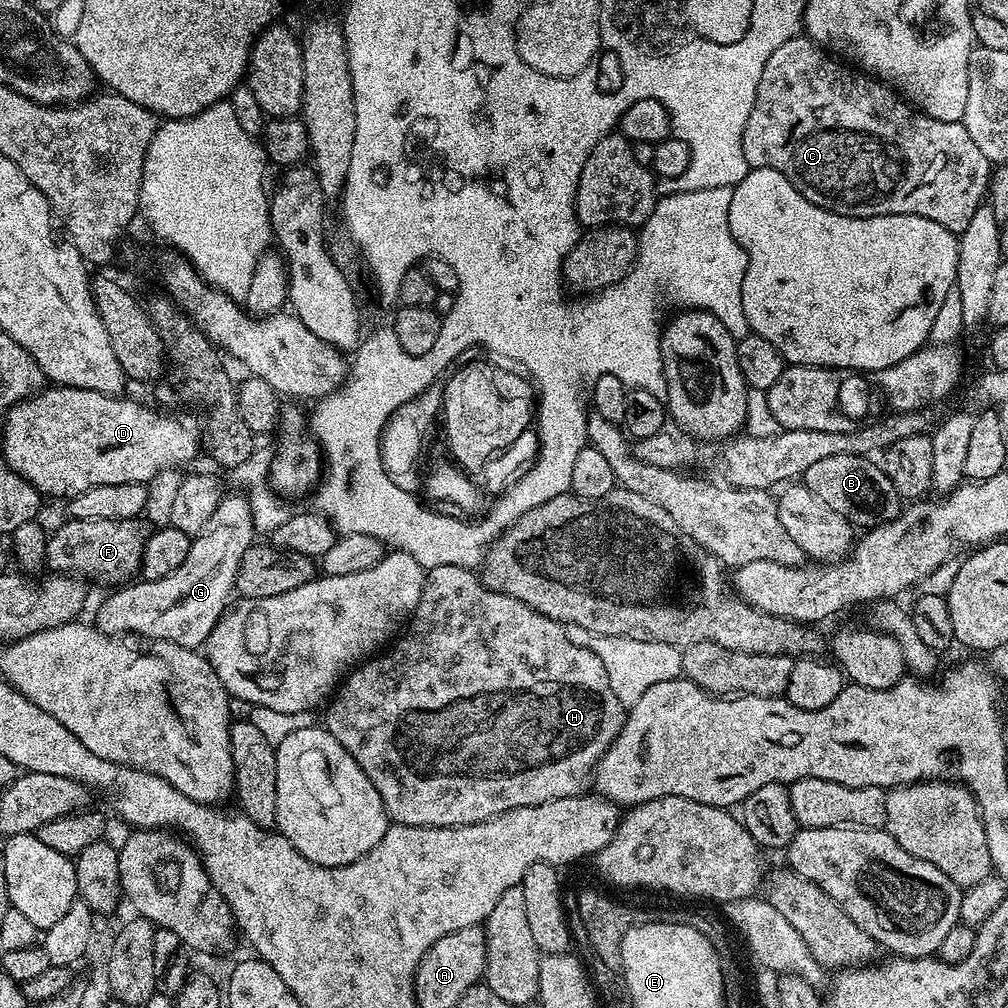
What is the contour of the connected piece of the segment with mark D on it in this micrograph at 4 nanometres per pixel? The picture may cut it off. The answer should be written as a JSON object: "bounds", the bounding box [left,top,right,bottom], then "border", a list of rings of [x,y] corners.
{"bounds":[2,387,202,498],"border":[[[45,387],[15,404],[3,417],[2,455],[18,475],[29,480],[45,497],[71,498],[94,490],[94,486],[118,486],[122,482],[148,484],[159,472],[188,464],[195,458],[196,451],[201,451],[202,420],[199,415],[180,410],[177,416],[167,416],[136,400],[124,399],[81,388]]]}

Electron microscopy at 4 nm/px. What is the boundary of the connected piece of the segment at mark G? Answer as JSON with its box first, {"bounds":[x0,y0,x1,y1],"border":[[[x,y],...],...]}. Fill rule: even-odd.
{"bounds":[94,494,257,649],"border":[[[243,494],[235,495],[225,495],[221,499],[218,510],[214,510],[214,514],[210,516],[207,528],[193,539],[190,554],[186,554],[186,562],[182,562],[182,566],[178,566],[174,574],[166,574],[166,578],[157,580],[141,579],[140,584],[132,582],[127,586],[117,587],[113,591],[116,592],[113,596],[108,596],[101,602],[100,609],[96,612],[96,620],[94,619],[95,627],[102,632],[131,634],[142,636],[145,640],[165,640],[178,646],[203,649],[208,643],[210,630],[214,630],[214,626],[220,621],[233,599],[238,562],[242,562],[242,554],[246,554],[246,550],[252,547],[254,537],[257,535],[250,514],[248,497]]]}

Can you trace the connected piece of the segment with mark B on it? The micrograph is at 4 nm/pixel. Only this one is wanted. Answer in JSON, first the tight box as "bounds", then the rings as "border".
{"bounds":[802,454,902,529],"border":[[[834,454],[834,458],[822,458],[814,462],[802,478],[810,494],[818,494],[830,510],[838,510],[857,529],[877,528],[879,524],[898,518],[902,511],[902,501],[894,482],[885,474],[875,459],[854,454]]]}

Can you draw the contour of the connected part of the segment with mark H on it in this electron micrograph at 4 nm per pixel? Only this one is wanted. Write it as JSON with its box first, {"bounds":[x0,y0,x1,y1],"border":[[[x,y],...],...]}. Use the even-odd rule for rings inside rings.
{"bounds":[327,566,626,828],"border":[[[434,566],[427,569],[422,598],[418,598],[418,606],[412,611],[406,627],[395,637],[391,647],[356,665],[344,677],[327,708],[328,732],[348,751],[350,758],[362,766],[366,778],[370,778],[374,790],[378,790],[382,798],[389,821],[431,828],[477,824],[522,806],[538,806],[542,802],[581,795],[587,789],[584,788],[587,784],[589,787],[596,763],[614,742],[614,738],[618,738],[626,715],[626,705],[618,702],[618,694],[614,694],[606,666],[602,666],[602,658],[598,658],[598,654],[582,646],[574,646],[574,642],[566,638],[565,625],[538,614],[538,610],[530,610],[526,602],[518,602],[518,598],[510,598],[510,594],[498,594],[490,590],[473,569],[462,566]]]}

